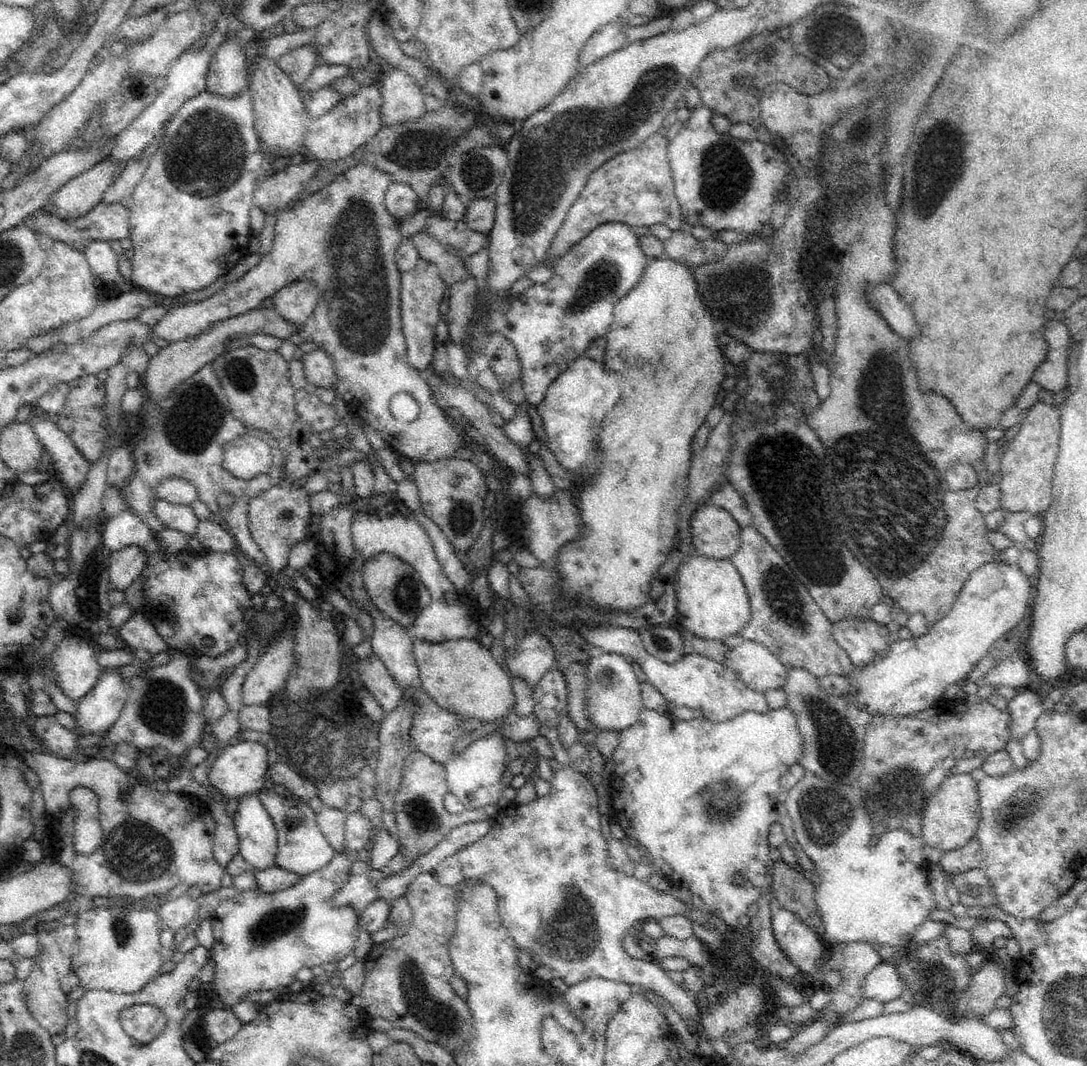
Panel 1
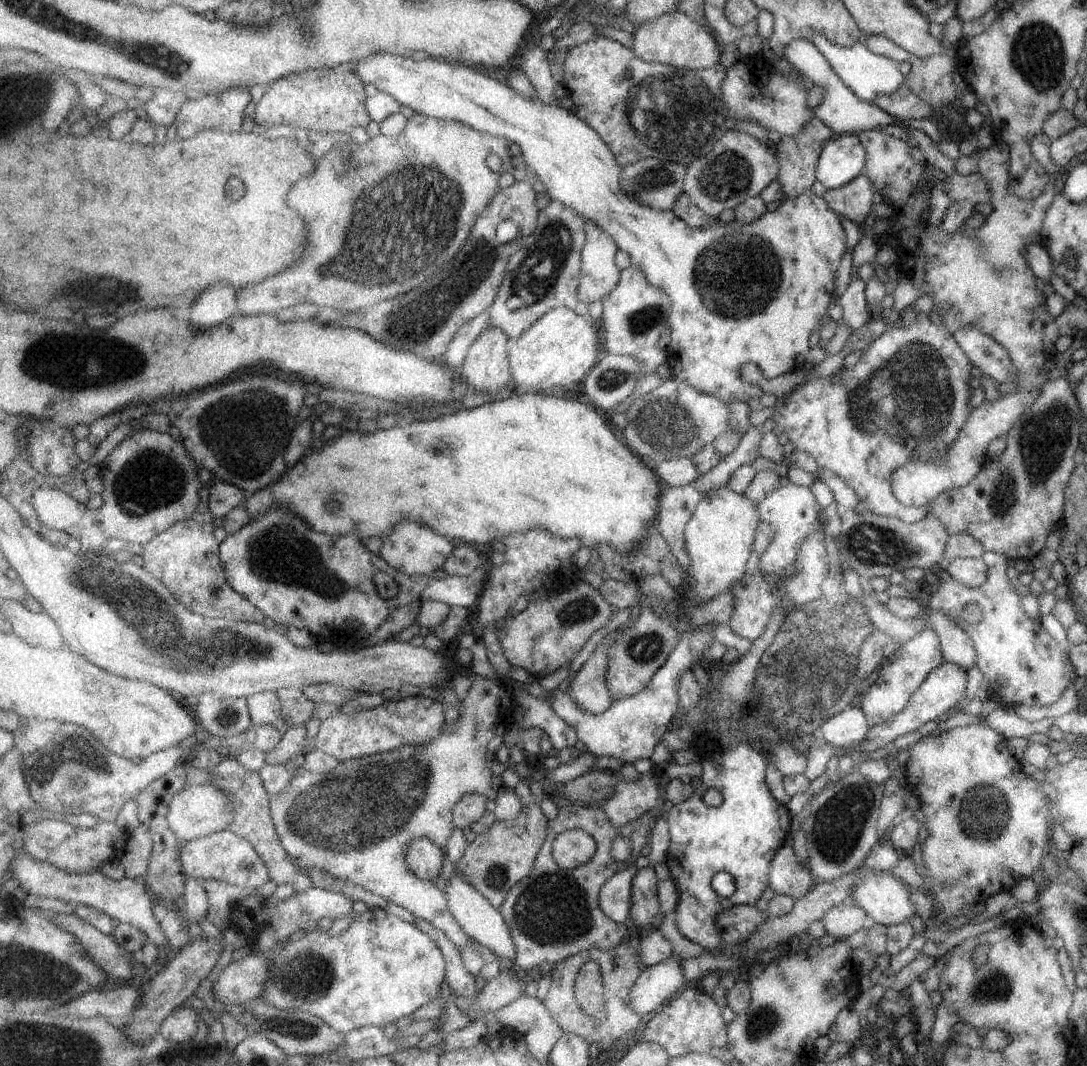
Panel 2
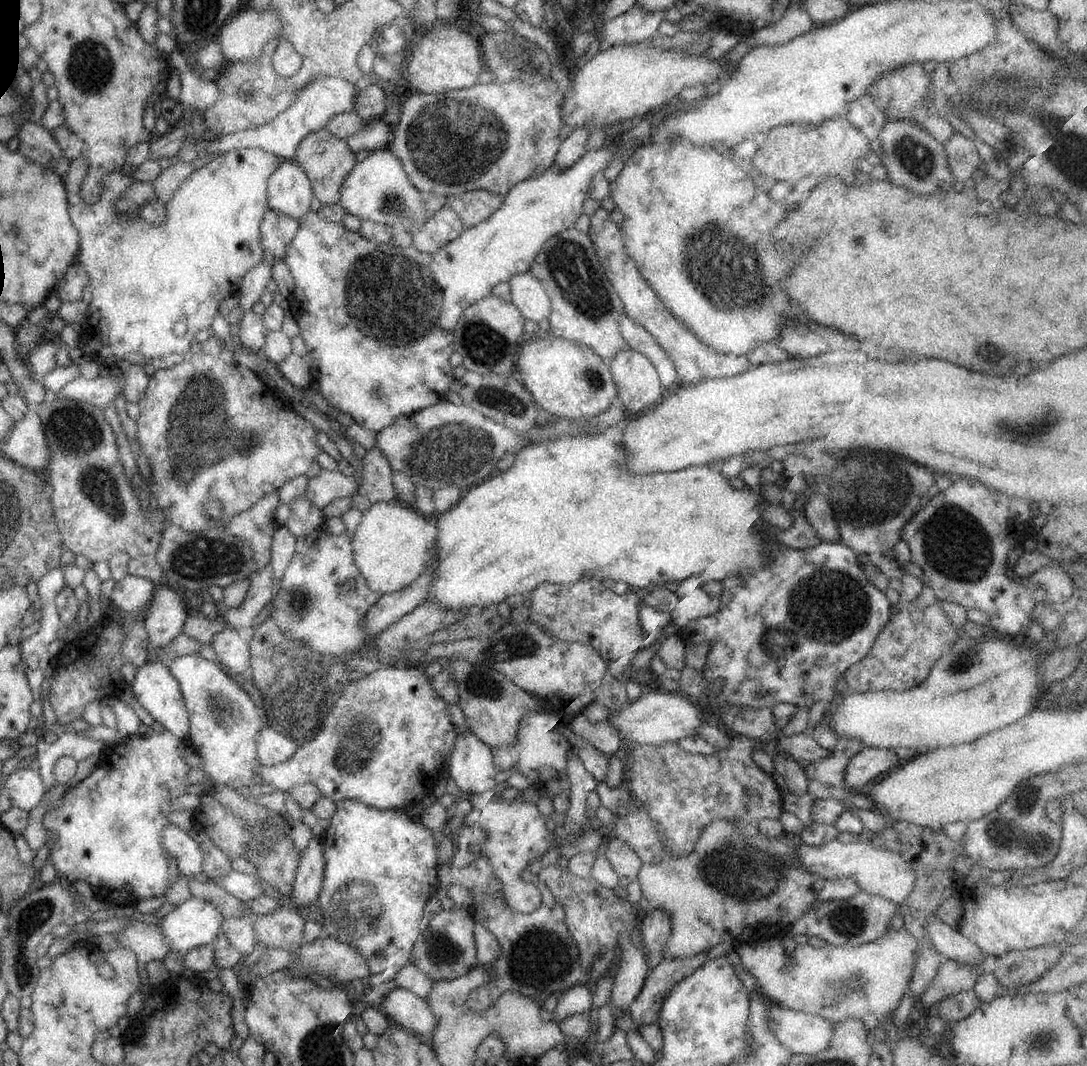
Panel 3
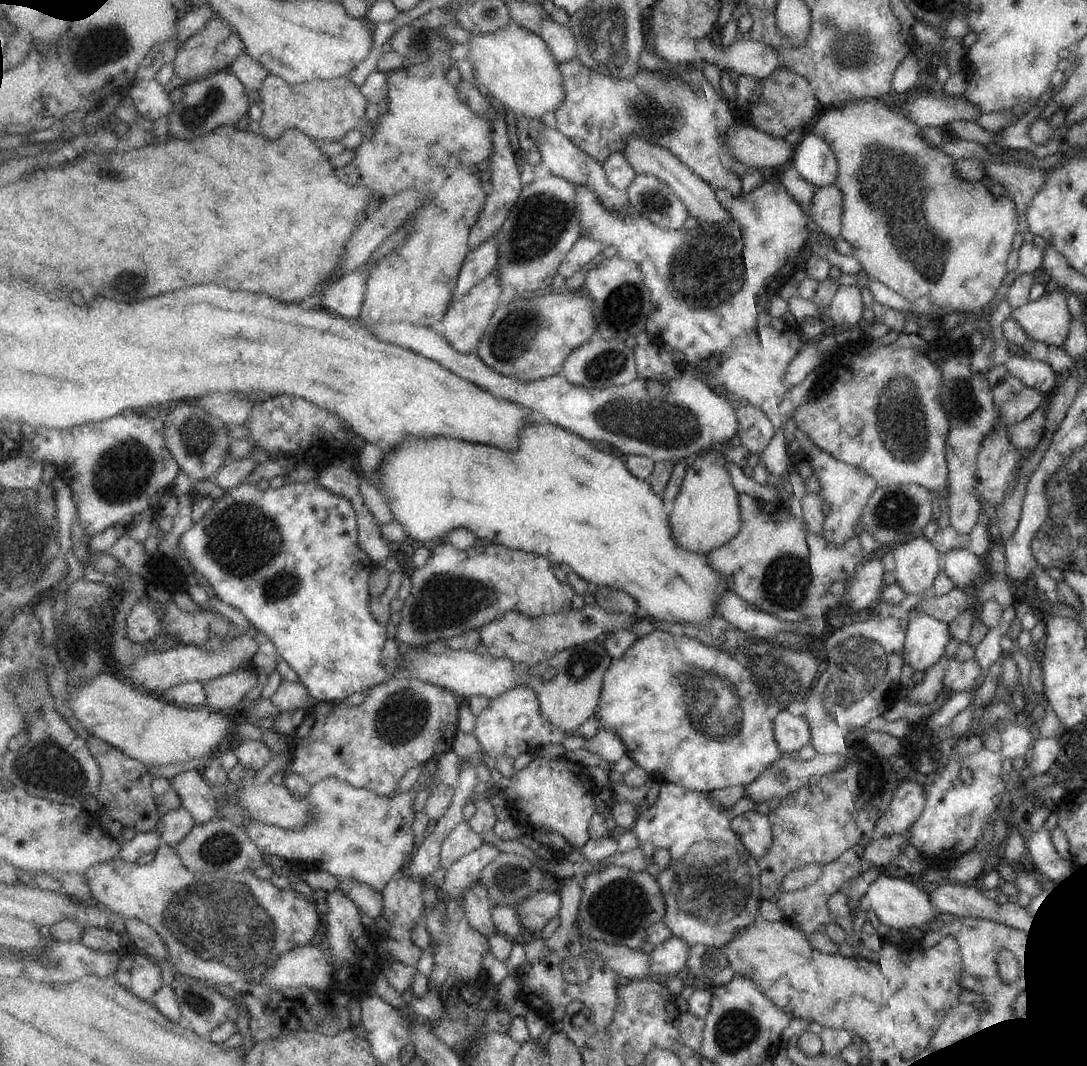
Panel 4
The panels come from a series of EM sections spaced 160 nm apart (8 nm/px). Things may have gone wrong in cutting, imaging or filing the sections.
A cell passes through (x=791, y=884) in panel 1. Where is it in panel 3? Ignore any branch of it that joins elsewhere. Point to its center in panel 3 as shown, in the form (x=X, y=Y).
(x=325, y=160)

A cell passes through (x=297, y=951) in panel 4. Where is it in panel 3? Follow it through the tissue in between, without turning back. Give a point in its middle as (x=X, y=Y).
(x=801, y=1034)

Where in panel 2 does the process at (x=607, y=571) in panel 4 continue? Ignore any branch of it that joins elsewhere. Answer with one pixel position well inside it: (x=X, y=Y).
(x=492, y=471)

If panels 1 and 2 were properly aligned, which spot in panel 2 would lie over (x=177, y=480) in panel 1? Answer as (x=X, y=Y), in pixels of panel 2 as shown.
(x=617, y=896)

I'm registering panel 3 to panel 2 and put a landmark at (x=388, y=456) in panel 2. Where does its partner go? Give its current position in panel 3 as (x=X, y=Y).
(x=729, y=495)

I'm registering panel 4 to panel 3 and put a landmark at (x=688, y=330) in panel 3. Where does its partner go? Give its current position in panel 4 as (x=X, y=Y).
(x=415, y=286)

